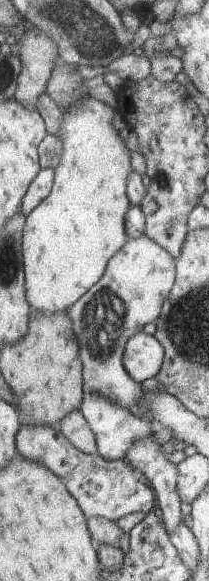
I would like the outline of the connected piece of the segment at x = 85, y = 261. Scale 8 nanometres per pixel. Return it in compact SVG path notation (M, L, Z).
M89 96L82 102L77 103L72 109L67 109L64 113L64 120L60 127L60 136L63 141L63 156L61 164L55 169L55 182L52 193L28 216L27 224L24 228L23 235L23 260L26 277L27 300L32 306L34 313L51 313L57 314L59 311L69 311L73 306L81 300L103 277L106 275L107 267L111 263L111 259L128 243L129 237L126 230L126 218L128 210L131 208L131 200L127 196L127 183L130 179L132 164L130 164L130 150L125 144L125 133L116 132L112 118L116 111L110 106L98 102Z

